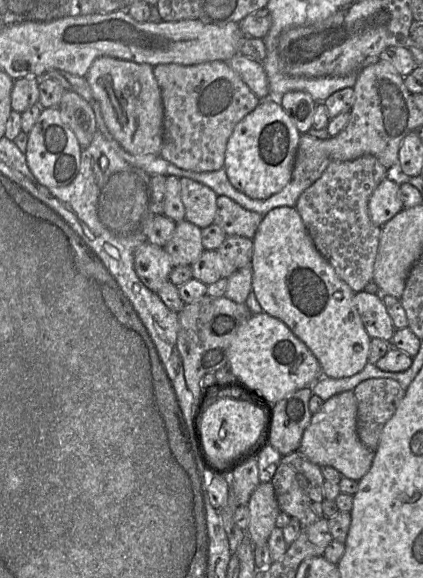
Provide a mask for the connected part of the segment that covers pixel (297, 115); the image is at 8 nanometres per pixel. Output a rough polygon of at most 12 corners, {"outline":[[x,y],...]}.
{"outline":[[289,91],[279,102],[301,134],[312,128],[317,102]]}

